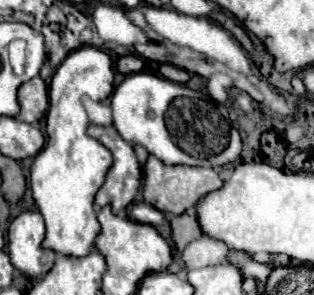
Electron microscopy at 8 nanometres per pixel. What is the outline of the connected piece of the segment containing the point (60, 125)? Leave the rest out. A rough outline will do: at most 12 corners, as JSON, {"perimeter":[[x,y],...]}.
{"perimeter":[[85,45],[49,85],[31,191],[43,247],[87,255],[113,165],[81,95],[113,93],[113,59]]}

